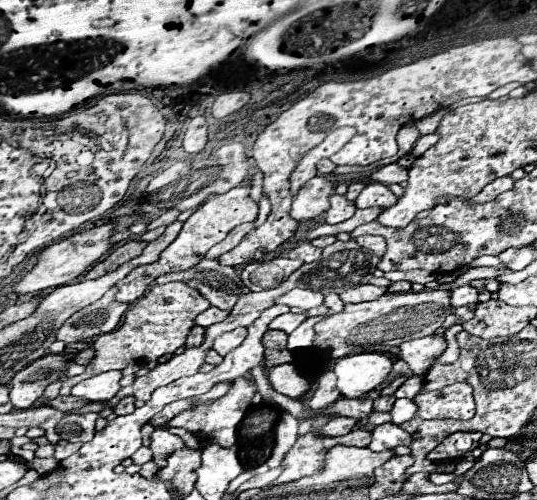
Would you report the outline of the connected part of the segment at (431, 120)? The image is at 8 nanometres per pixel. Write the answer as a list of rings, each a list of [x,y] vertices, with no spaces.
[[[441,109],[441,111],[435,111],[433,115],[427,115],[427,117],[423,117],[421,121],[417,121],[415,125],[417,125],[417,129],[421,131],[421,135],[433,133],[433,131],[439,127],[443,115],[447,115],[447,113],[451,113],[451,111],[453,111],[453,109]]]

